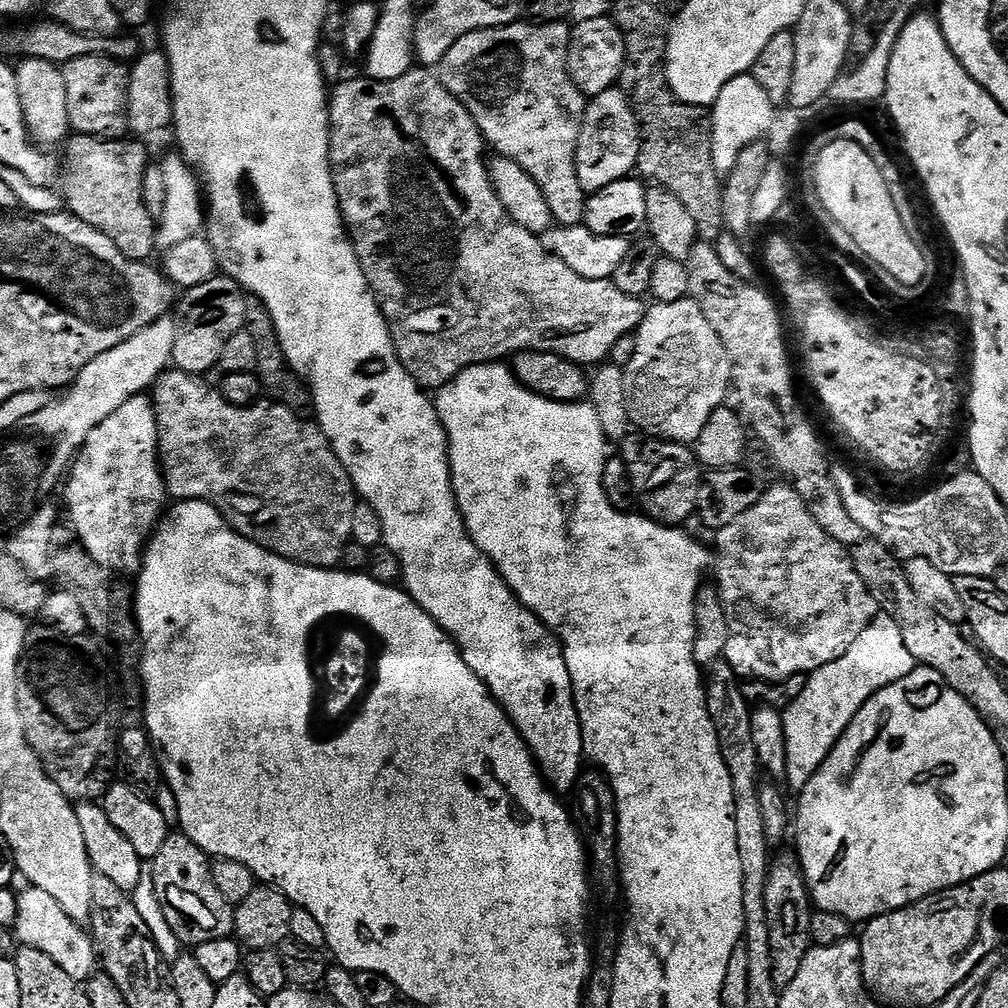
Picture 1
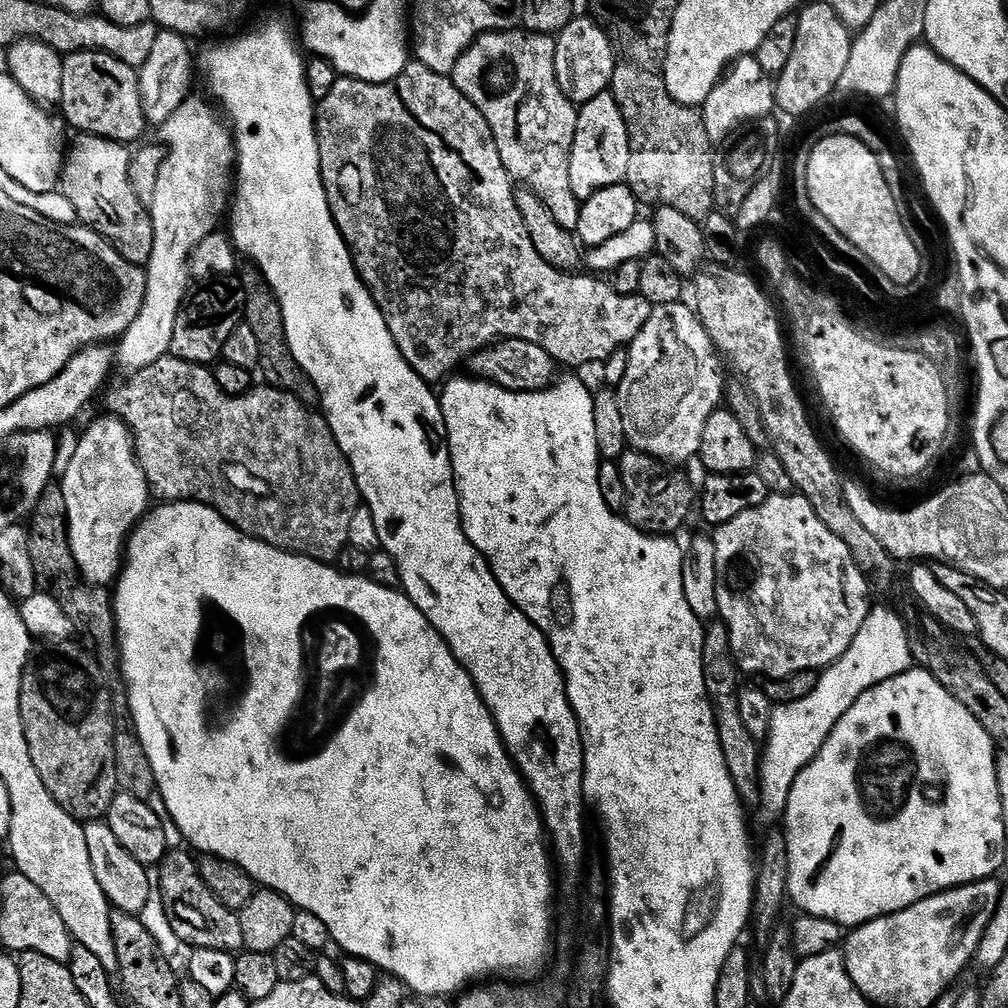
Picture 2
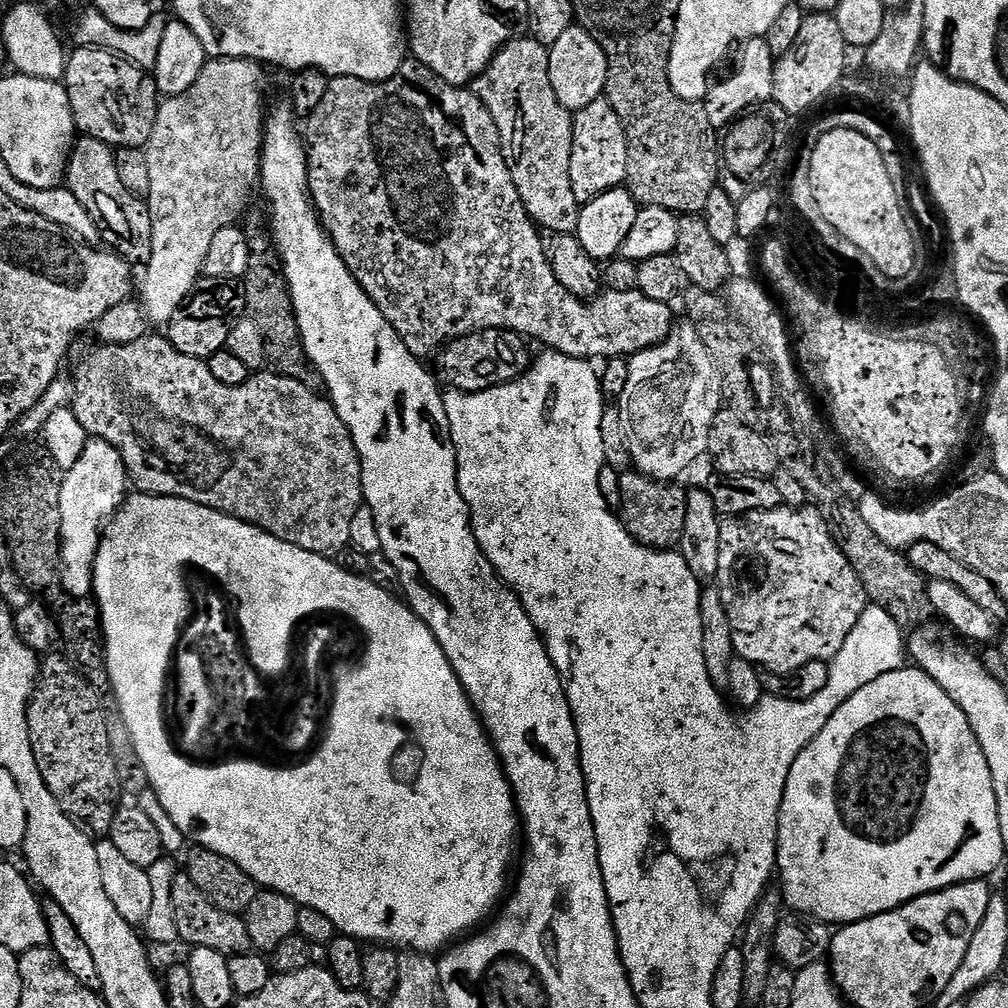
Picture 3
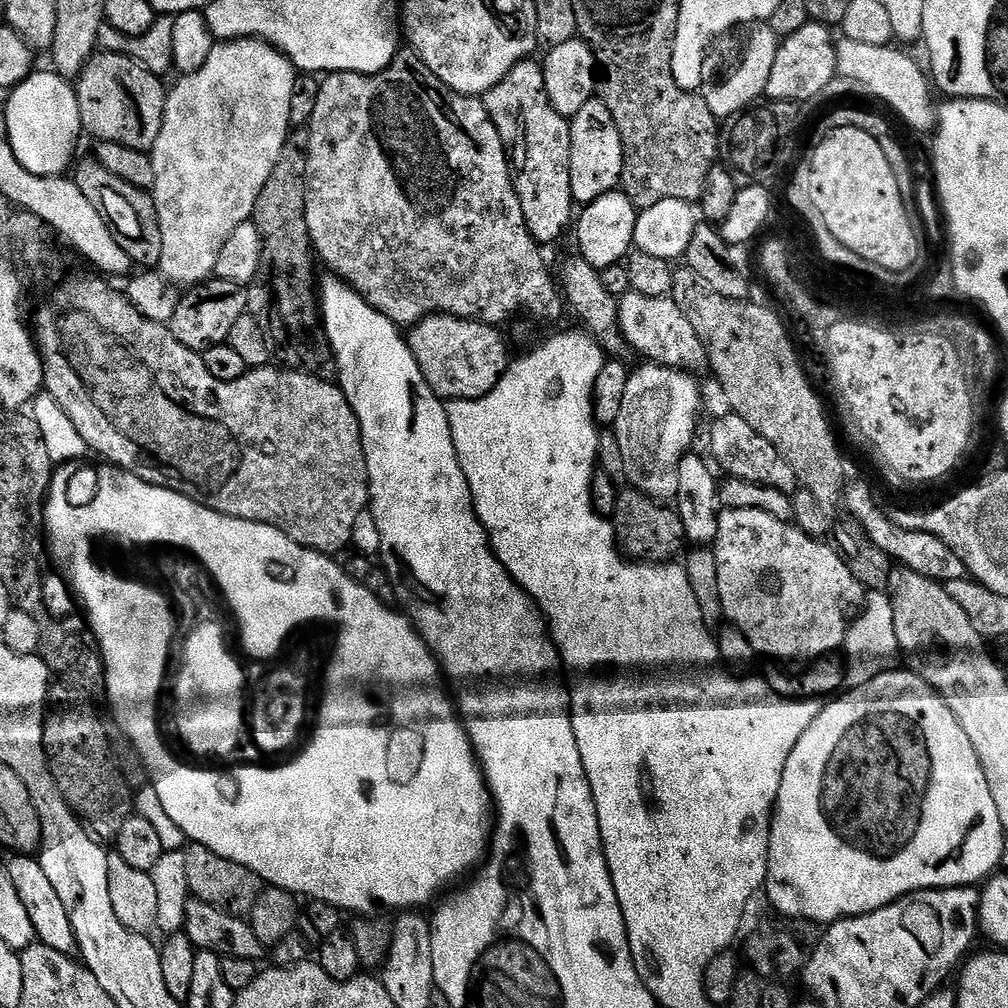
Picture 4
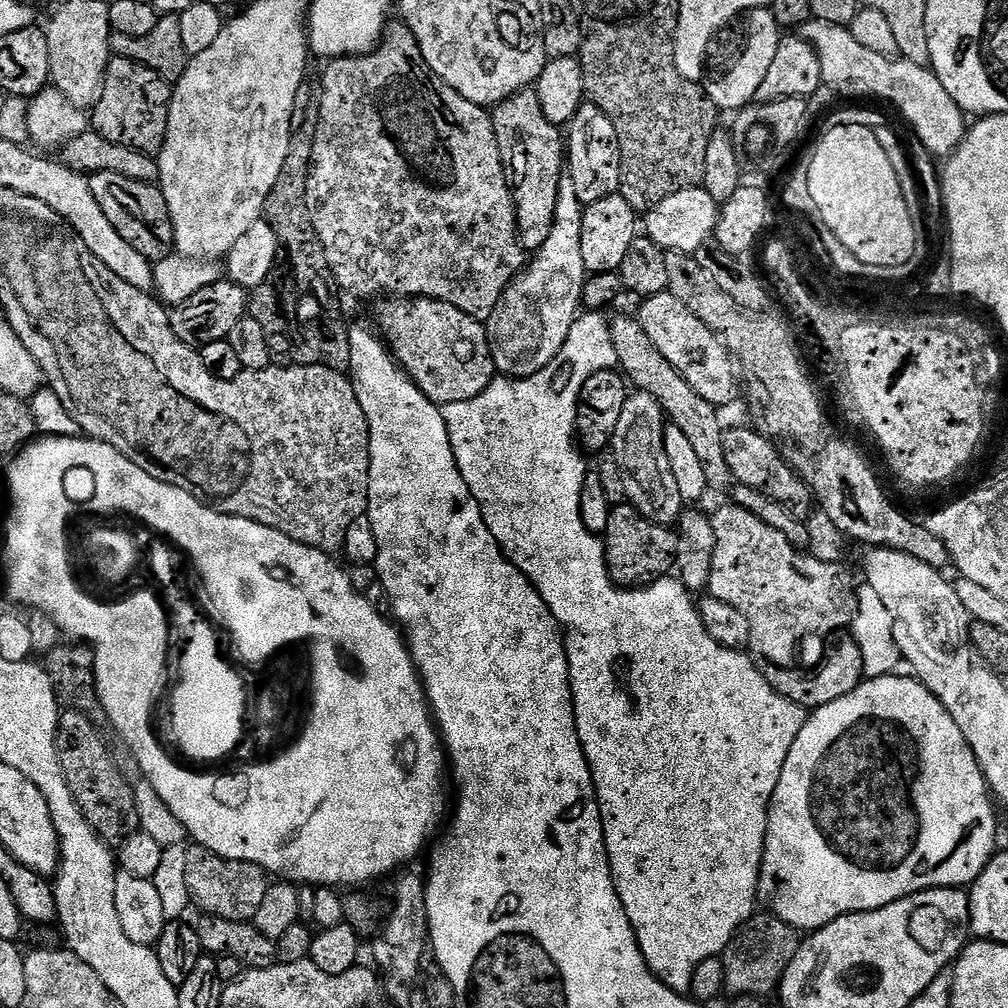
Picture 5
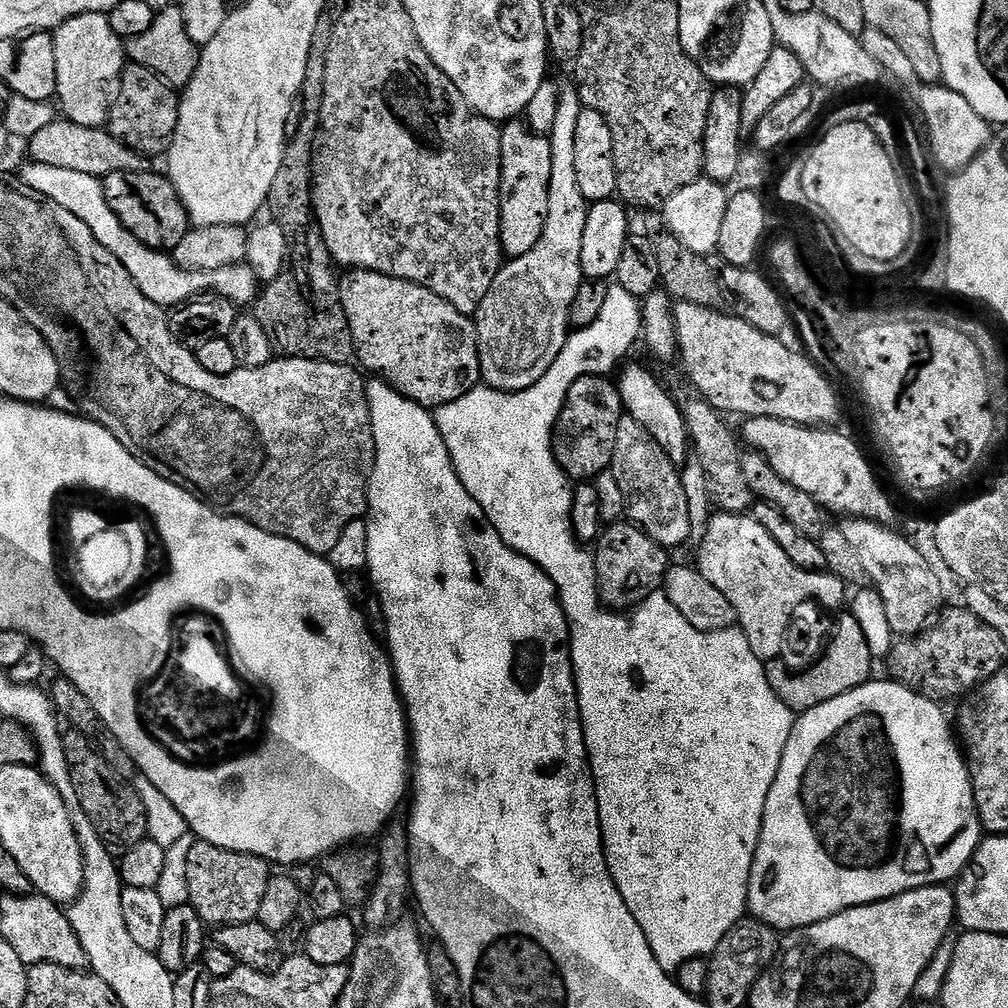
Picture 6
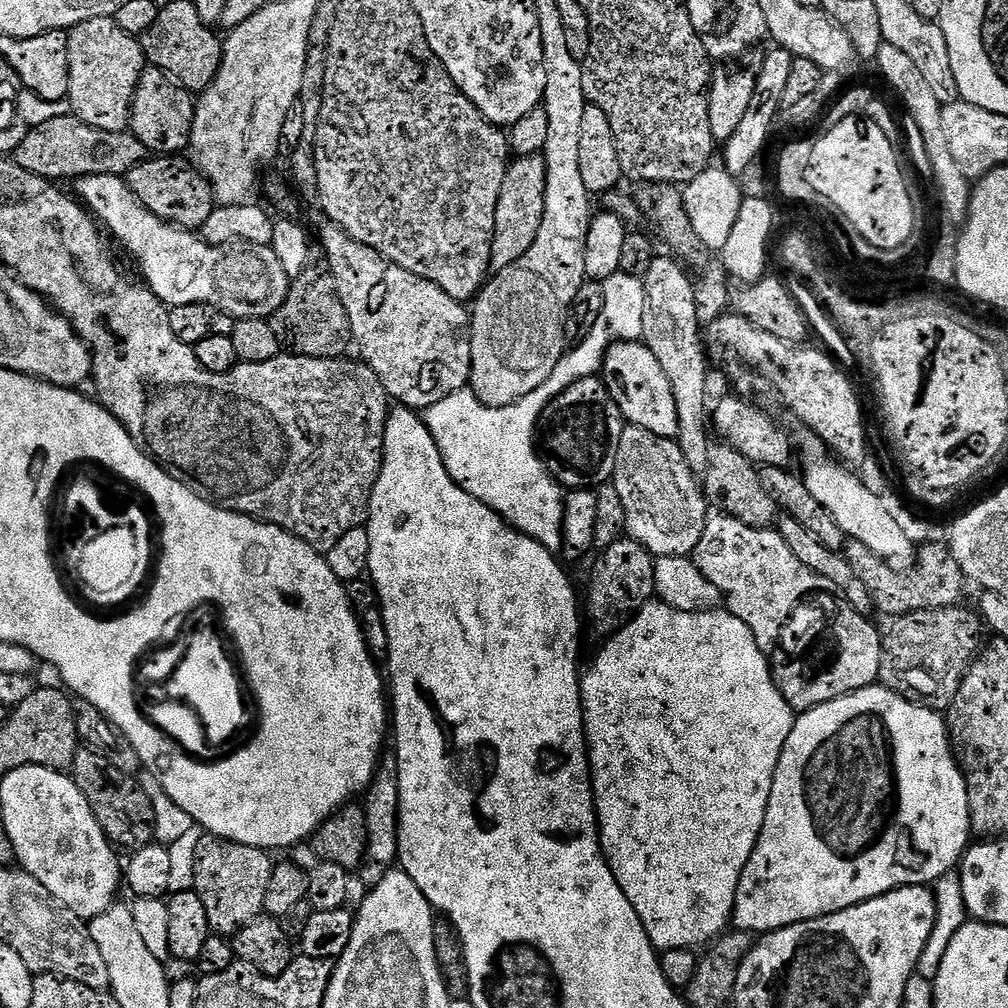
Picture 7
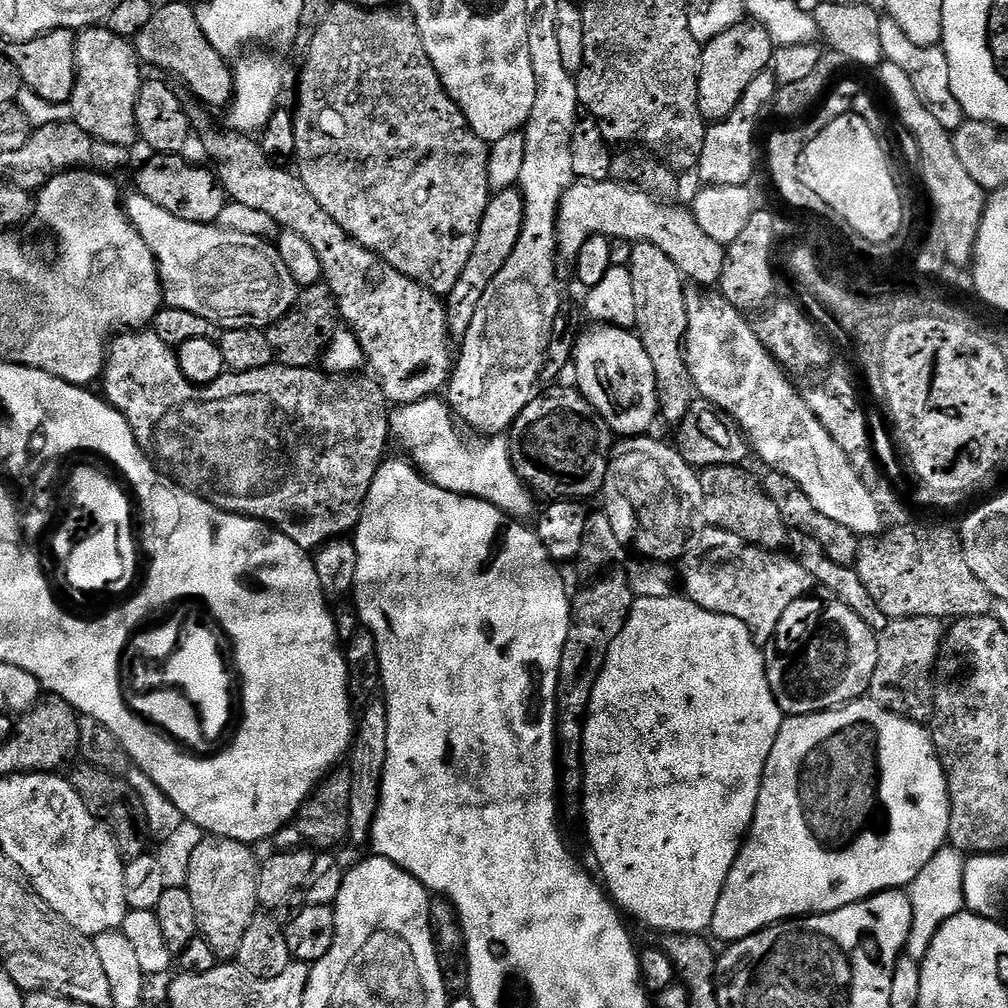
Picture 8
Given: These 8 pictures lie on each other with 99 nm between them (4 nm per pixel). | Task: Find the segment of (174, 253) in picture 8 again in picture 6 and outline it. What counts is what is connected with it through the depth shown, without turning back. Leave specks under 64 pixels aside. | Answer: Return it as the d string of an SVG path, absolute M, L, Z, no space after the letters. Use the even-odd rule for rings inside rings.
M31 162L25 164L24 169L19 169L18 175L26 182L26 186L58 202L58 206L70 210L74 218L82 218L82 222L90 226L96 241L122 262L122 266L129 271L130 277L133 278L139 290L142 290L142 294L150 298L150 301L160 304L164 309L183 305L206 292L214 292L217 296L222 296L237 306L248 303L251 305L259 297L262 281L247 262L231 264L209 272L189 272L188 269L181 268L167 251L143 244L129 228L125 228L123 222L108 205L101 177L77 174L75 170L62 170L59 166L42 166Z

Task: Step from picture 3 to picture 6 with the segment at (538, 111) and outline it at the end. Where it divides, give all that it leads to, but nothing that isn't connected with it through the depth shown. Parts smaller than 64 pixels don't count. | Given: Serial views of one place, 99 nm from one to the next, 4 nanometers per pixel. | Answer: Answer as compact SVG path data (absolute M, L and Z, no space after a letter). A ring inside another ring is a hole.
M523 119L509 120L500 133L502 142L502 170L500 171L500 243L505 257L515 258L530 254L538 246L538 238L546 230L546 214L550 214L550 170L552 169L552 142L528 127Z

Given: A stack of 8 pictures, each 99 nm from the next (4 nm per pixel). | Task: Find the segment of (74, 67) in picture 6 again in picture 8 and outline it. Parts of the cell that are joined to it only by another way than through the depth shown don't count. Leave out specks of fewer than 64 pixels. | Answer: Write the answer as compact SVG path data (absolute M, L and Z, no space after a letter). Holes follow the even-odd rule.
M107 26L85 28L76 37L76 85L72 91L72 120L82 130L91 132L94 138L102 142L114 142L125 146L137 143L136 103L142 83L142 61L136 49L125 37L114 34Z

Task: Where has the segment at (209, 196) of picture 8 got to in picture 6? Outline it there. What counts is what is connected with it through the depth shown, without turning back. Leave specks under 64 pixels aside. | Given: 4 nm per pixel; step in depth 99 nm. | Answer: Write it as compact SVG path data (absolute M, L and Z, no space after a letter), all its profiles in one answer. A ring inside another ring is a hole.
M155 170L146 172L119 172L103 177L106 200L125 228L129 228L138 239L161 250L174 250L190 230L188 210L178 190L167 175L160 176Z

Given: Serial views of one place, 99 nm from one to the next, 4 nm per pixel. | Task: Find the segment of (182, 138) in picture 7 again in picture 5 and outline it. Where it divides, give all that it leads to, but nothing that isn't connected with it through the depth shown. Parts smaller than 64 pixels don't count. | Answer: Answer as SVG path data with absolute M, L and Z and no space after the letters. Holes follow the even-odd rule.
M116 56L108 64L104 88L90 109L91 131L102 134L102 138L110 142L118 142L139 152L159 153L168 133L172 90L173 85L154 70L124 56Z

